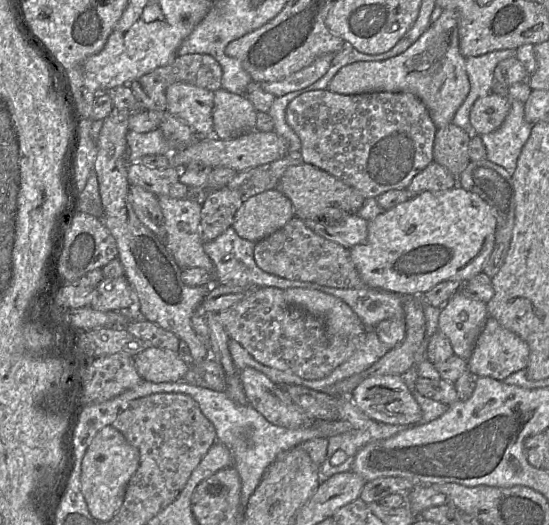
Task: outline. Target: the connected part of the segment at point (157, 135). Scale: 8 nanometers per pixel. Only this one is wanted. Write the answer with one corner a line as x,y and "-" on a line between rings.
158,128
142,133
129,131
126,135
126,140
130,163
139,162
146,155
169,155
173,152
173,147
167,142
162,131

